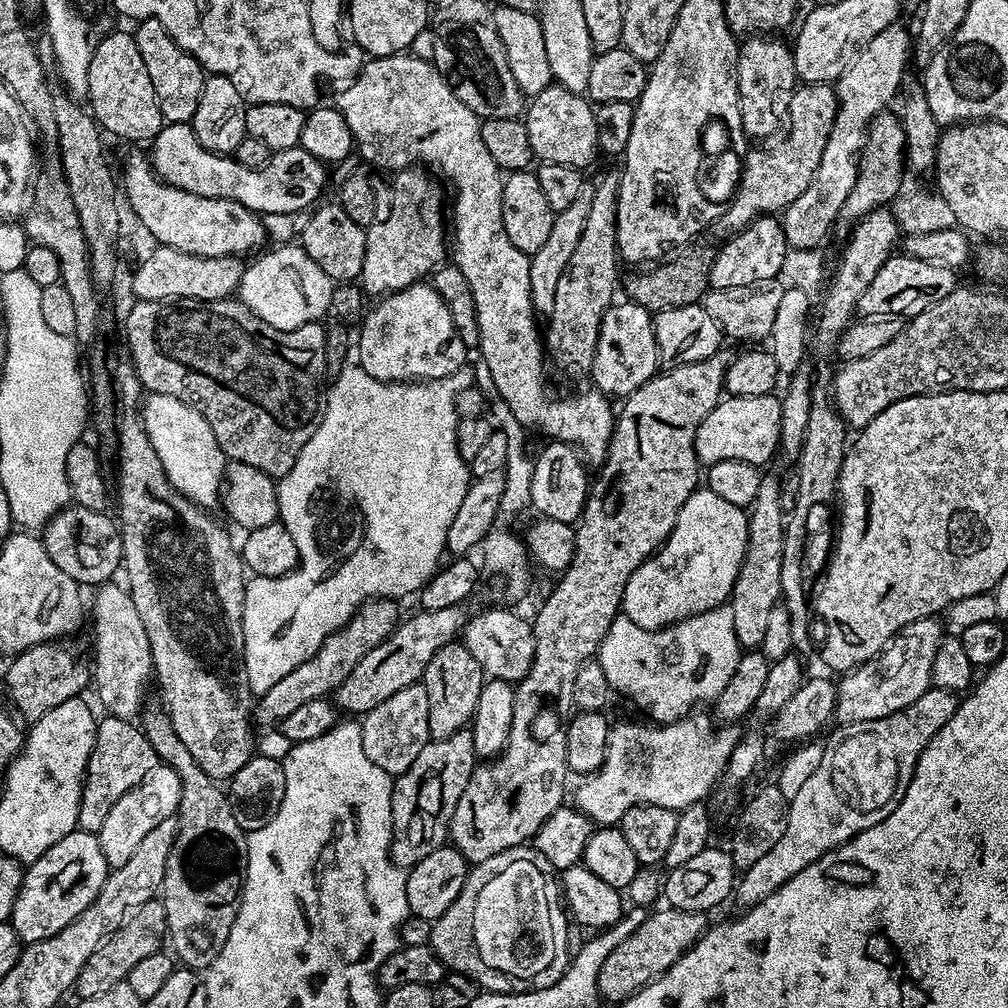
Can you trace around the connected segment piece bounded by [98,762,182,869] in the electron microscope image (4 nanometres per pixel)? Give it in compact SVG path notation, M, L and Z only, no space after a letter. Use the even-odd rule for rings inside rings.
M159 762L154 770L150 770L150 774L146 774L146 778L142 778L142 782L138 782L138 786L126 790L126 794L114 802L110 814L106 814L106 822L102 822L102 830L98 833L102 854L106 854L109 869L124 865L134 850L138 850L142 838L146 838L146 834L150 834L158 822L166 822L166 818L176 816L180 810L181 798L182 782L178 774L170 765Z

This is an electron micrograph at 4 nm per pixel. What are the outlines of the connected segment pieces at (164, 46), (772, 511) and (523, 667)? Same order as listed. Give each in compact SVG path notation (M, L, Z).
M149 18L139 21L135 25L134 35L138 42L138 54L142 54L142 62L146 65L146 71L150 74L150 83L154 85L154 98L158 98L158 110L162 110L162 118L165 124L191 124L194 118L194 110L198 110L198 98L202 98L202 86L204 85L205 70L193 56L158 22L158 18Z
M765 475L758 486L758 494L754 498L750 511L746 516L748 525L748 544L744 547L744 561L740 564L738 578L732 587L730 603L727 605L730 614L734 614L734 634L738 638L741 649L756 650L765 637L768 629L770 610L774 610L782 600L782 546L784 545L784 530L786 527L786 510L780 501L781 481Z
M492 608L489 612L473 615L462 633L462 643L474 658L478 658L478 666L482 666L491 679L519 682L530 670L534 658L534 634L527 619L524 621L516 610L504 608Z

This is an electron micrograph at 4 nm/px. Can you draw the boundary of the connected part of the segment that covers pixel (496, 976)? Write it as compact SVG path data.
M520 845L502 850L499 854L494 854L491 858L473 865L467 874L466 882L463 883L462 893L450 904L450 909L446 910L438 920L432 921L431 948L438 959L441 960L445 969L452 971L455 975L462 975L470 978L479 985L481 991L492 993L506 993L515 995L518 992L524 992L529 989L530 982L526 978L515 977L505 974L502 970L494 970L483 962L481 954L478 953L477 943L474 942L474 907L478 902L479 891L490 882L495 875L502 873L516 861L528 861L542 870L546 878L554 878L554 870L543 858L540 851L531 845Z

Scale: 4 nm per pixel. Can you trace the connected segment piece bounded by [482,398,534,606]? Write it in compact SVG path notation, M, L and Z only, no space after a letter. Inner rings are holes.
M496 398L493 401L493 404L491 401L487 405L486 415L502 434L506 434L506 466L503 470L502 502L498 506L498 514L492 523L492 529L484 535L482 551L484 551L485 570L500 583L500 592L509 600L507 603L516 606L519 600L524 600L528 596L528 587L532 584L533 565L530 563L528 545L519 535L516 537L508 527L515 522L516 516L532 508L530 485L534 483L534 456L531 451L528 453L529 435L522 422L514 418L510 406L506 406L504 400Z

